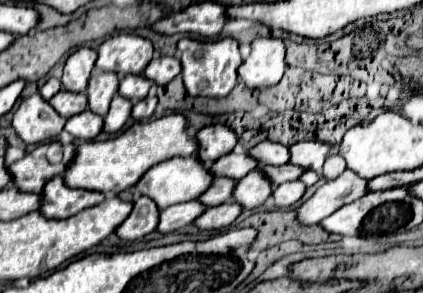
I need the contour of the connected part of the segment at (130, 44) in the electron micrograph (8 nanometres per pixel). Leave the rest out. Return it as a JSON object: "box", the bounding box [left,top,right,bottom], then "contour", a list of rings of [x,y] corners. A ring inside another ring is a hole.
{"box":[96,34,152,80],"contour":[[[136,34],[110,36],[100,44],[96,68],[114,72],[121,80],[128,74],[142,74],[152,60],[152,42]]]}

